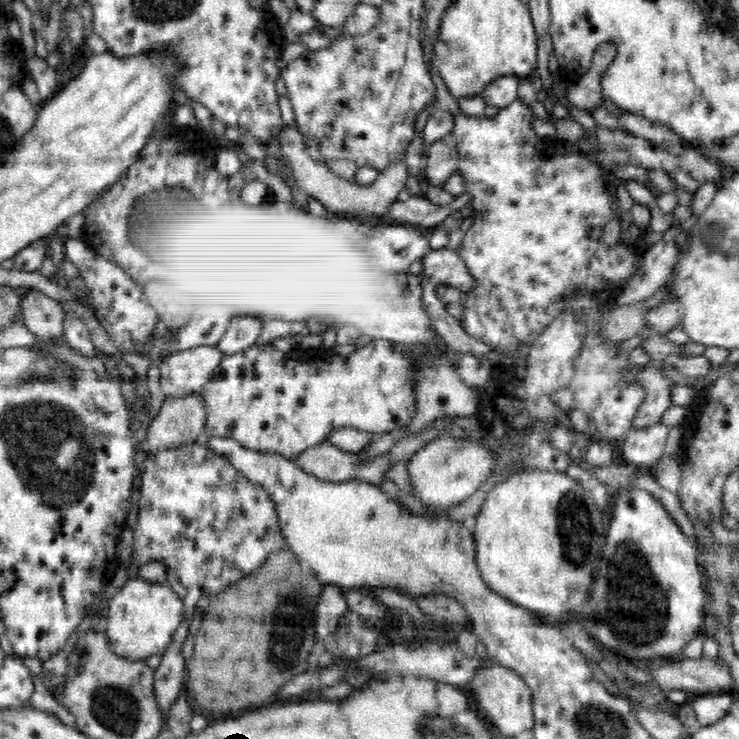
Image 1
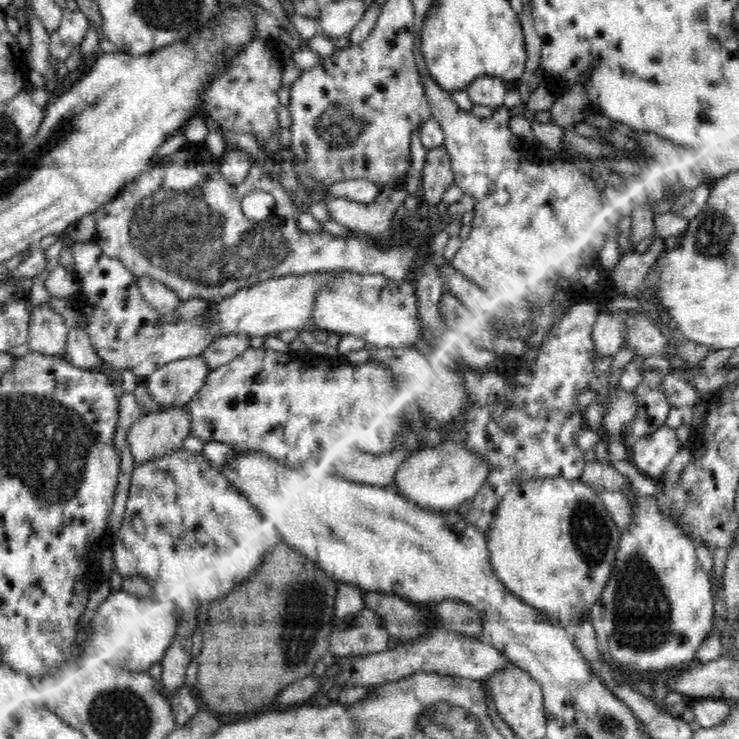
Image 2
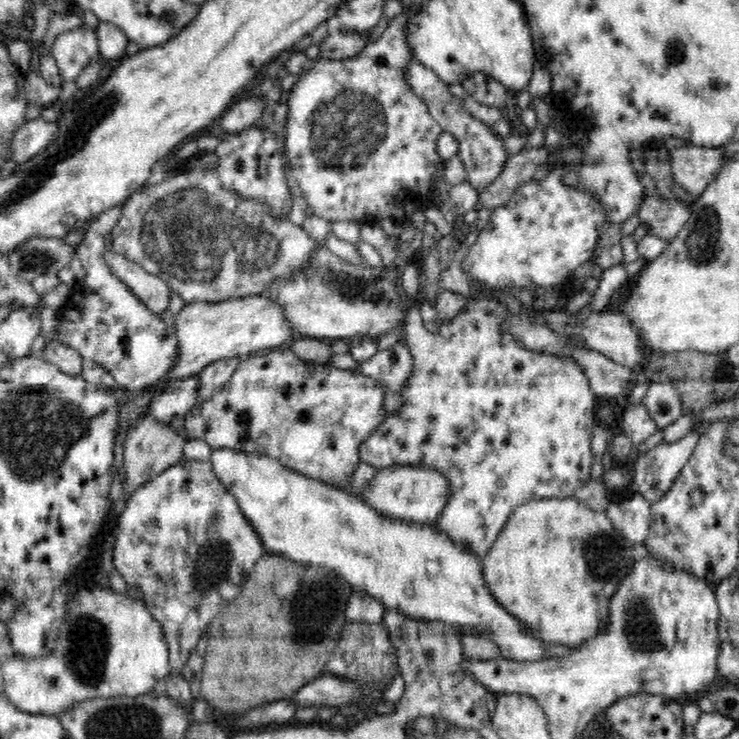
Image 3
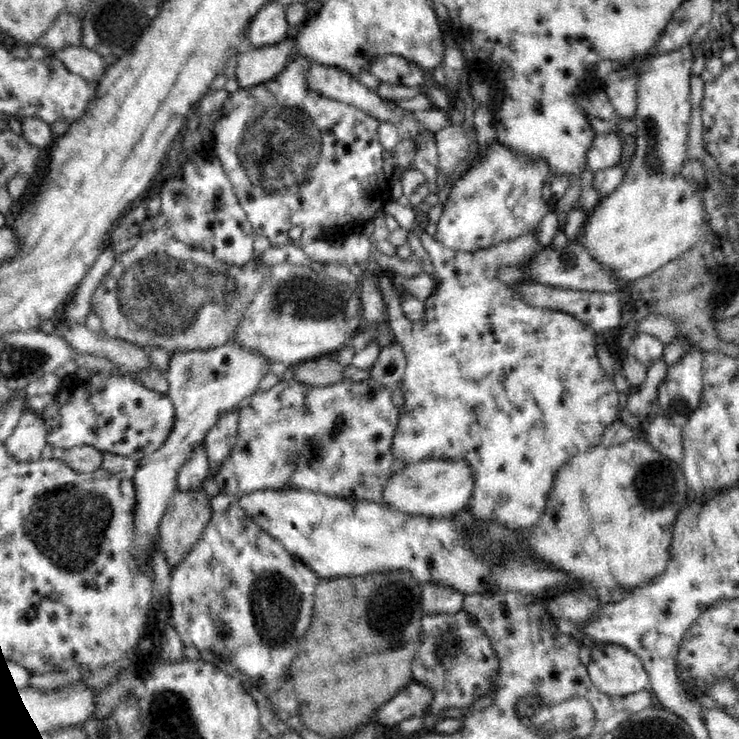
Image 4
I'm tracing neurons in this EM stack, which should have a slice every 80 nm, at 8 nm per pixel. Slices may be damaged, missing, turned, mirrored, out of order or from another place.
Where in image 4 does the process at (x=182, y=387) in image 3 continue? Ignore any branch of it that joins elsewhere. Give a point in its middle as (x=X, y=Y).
(x=193, y=471)

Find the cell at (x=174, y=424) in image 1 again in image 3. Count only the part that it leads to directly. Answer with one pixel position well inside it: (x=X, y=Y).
(x=150, y=448)

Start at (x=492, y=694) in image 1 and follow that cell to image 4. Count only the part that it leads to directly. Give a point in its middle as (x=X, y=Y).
(x=616, y=671)

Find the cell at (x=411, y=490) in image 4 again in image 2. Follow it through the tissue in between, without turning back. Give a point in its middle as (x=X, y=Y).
(x=443, y=478)

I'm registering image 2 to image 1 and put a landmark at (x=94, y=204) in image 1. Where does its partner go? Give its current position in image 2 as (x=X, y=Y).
(x=97, y=203)

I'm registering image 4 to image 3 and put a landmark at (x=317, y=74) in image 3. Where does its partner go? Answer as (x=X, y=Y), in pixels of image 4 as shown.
(x=234, y=102)

